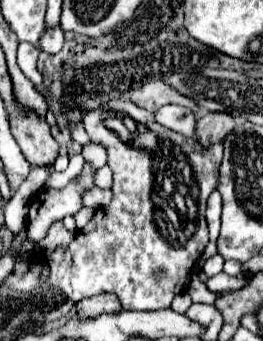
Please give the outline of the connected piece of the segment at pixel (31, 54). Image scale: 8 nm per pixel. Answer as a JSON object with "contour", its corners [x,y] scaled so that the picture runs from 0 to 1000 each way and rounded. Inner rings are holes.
{"contour":[[[80,126],[80,132],[72,132],[65,185],[72,185],[80,208],[87,208],[125,243],[141,243],[141,255],[163,255],[163,226],[156,226],[156,214],[148,214],[141,196],[133,196],[141,167],[148,167],[148,144],[133,144],[125,132],[110,132],[110,126]]]}

